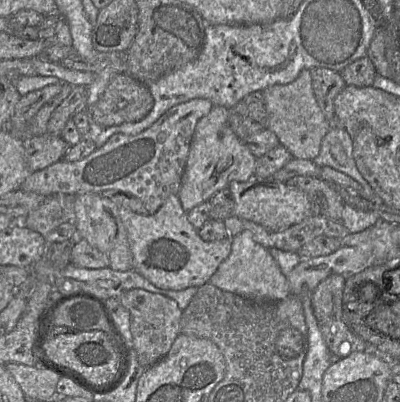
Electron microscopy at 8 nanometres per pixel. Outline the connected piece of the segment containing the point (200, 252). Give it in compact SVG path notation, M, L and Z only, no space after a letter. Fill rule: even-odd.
M170 195L154 213L140 215L119 206L133 255L133 270L160 289L180 291L209 283L219 265L231 253L231 238L207 242L188 220L178 195Z

